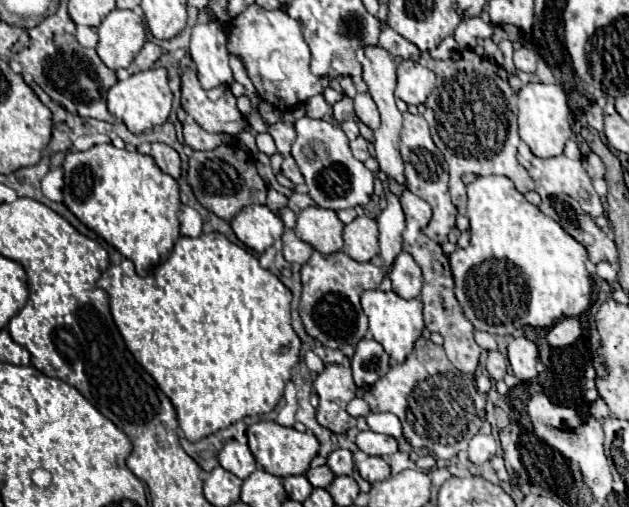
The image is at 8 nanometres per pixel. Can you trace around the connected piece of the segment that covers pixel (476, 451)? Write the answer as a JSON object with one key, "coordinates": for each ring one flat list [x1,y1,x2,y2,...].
{"coordinates":[[476,434,470,440,470,448,468,448,470,462,484,464,486,460,490,460,496,454,498,454,498,442,492,434]]}

